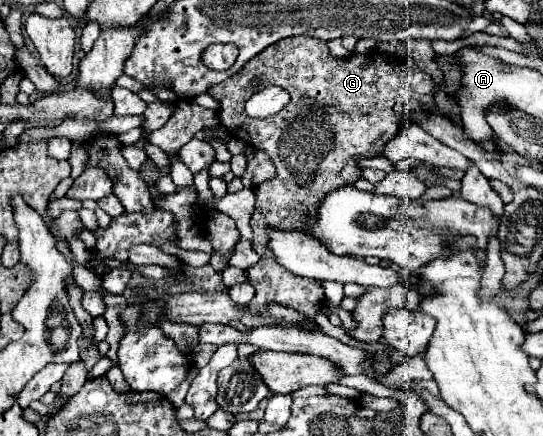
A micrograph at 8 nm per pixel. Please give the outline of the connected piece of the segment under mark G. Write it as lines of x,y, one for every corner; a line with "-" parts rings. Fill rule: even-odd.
300,35
300,37
282,39
276,45
270,45
258,57
248,61
238,75
222,81
220,85
214,85
208,91
216,101
220,101
218,117
222,121
222,125
234,137
242,139
244,143
266,151
272,157
276,171
278,171
276,179
254,187
256,209
250,219
250,225
254,231
252,249
260,255
260,261
246,271
252,287
256,289
256,297
250,303
252,311
256,311
256,313
266,311
266,307
270,303
278,303
278,305
296,309
306,319
314,319
322,311
322,305
324,305
322,283
298,277
298,275
290,273
286,267
278,265
274,253
270,253
270,247
268,247
270,239
266,237
266,229
292,229
292,231
298,229
298,231
306,233
306,225
302,225
302,217
314,217
314,209
318,209
318,201
322,201
322,197
326,193
340,189
342,185
354,185
362,177
362,169
358,167
358,161
382,155
386,141
390,141
398,135
398,129
402,129
402,121
408,121
410,109
428,107
430,113
444,115
444,111
440,107
436,107
436,103
434,103
432,89
434,89
434,85
432,85
430,75
426,71
422,71
410,57
392,59
390,55
374,49
368,55
356,53
352,57
336,59
330,55
324,41
-
254,77
260,77
258,89
264,89
268,85
278,85
278,87
286,89
290,93
288,107
274,117
266,117
266,119
248,117
244,111
244,103
256,93
256,87
252,85

